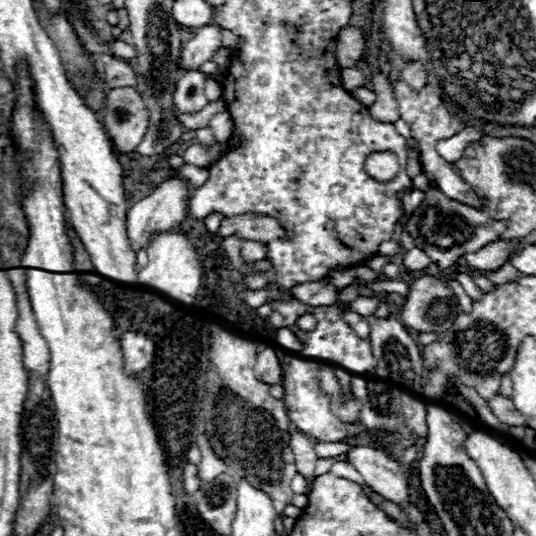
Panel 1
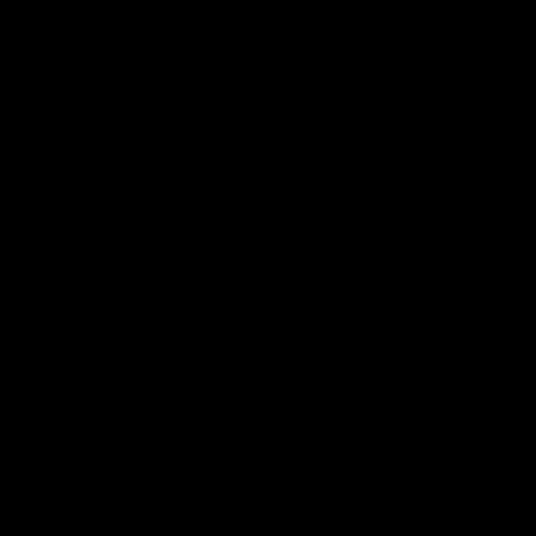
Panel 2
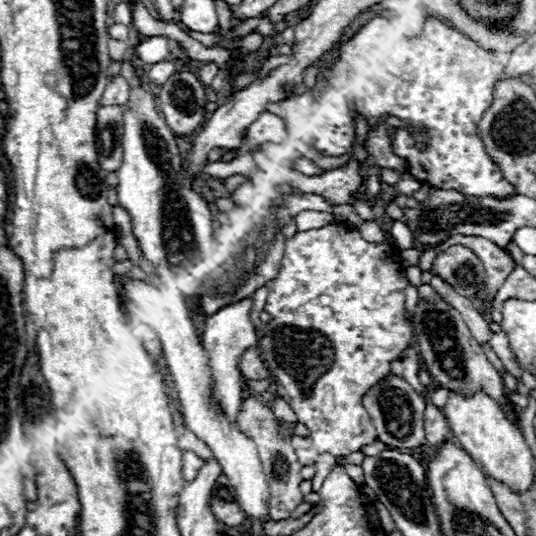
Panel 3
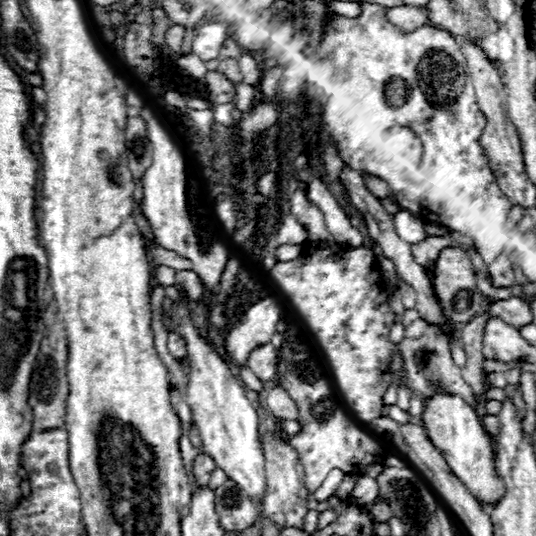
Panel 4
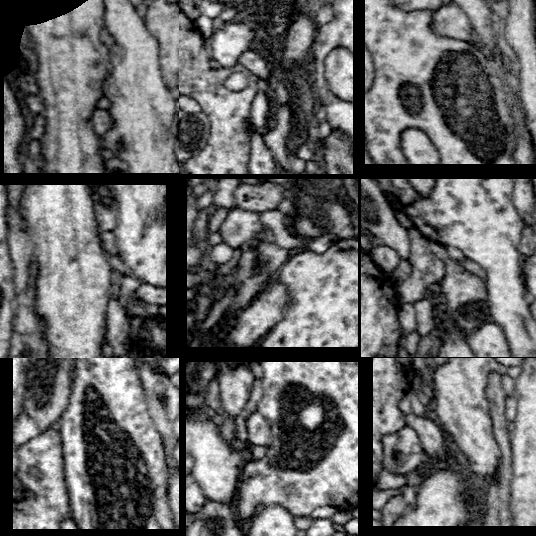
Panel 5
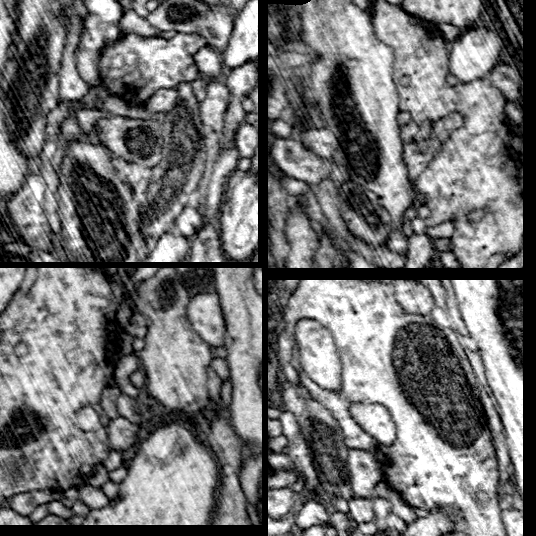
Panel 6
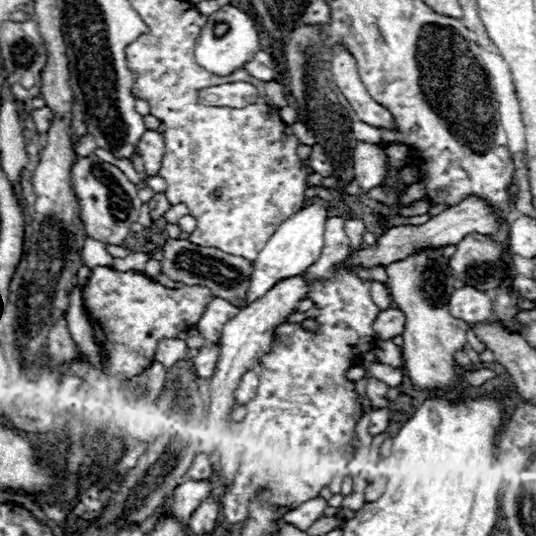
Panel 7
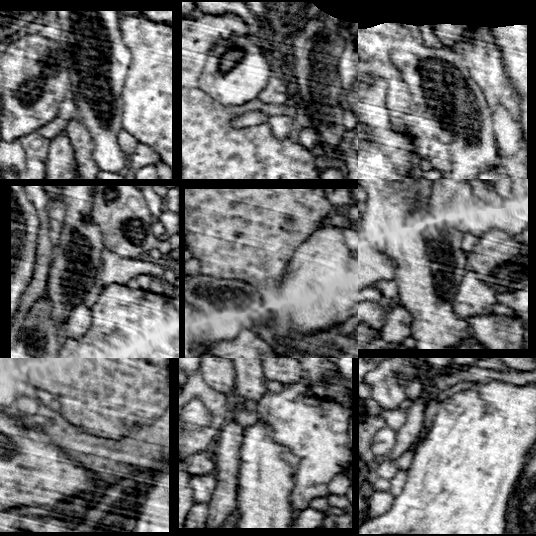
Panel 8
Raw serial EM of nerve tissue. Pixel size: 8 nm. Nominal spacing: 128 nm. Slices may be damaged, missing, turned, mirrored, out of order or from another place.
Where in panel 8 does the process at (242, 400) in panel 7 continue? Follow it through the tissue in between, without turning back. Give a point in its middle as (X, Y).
(251, 382)

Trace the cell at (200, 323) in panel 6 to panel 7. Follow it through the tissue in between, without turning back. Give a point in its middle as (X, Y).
(474, 307)

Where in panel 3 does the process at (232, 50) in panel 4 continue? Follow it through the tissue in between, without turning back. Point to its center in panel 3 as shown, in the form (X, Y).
(227, 20)

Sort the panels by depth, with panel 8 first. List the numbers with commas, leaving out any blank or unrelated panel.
8, 7, 6, 5, 4, 3, 1

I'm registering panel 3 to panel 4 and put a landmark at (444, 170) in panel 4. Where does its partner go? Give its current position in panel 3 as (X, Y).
(459, 152)

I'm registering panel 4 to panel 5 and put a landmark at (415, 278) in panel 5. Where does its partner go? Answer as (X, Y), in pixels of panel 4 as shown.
(406, 267)

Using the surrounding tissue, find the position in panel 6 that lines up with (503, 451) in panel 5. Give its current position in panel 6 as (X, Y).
(222, 431)

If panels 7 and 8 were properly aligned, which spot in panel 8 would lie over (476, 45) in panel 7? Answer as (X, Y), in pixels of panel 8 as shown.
(474, 71)

